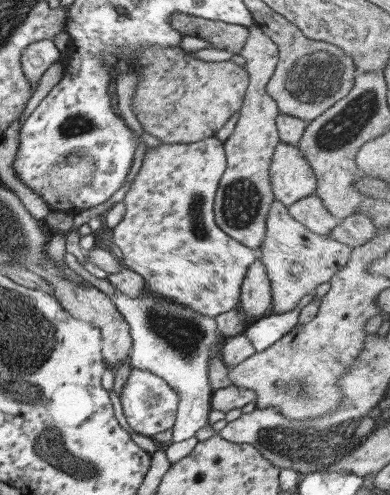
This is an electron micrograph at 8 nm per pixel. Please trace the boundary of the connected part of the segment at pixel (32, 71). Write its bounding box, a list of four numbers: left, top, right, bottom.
[21,40,60,89]

